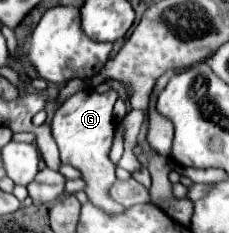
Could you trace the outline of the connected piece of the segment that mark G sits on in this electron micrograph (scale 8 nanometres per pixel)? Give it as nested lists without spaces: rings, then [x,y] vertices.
[[[88,89],[88,91],[74,93],[58,107],[50,125],[52,137],[60,149],[60,161],[64,165],[72,165],[82,173],[82,179],[88,183],[86,195],[90,197],[90,201],[112,215],[124,213],[124,207],[110,197],[110,187],[116,181],[116,165],[108,157],[114,141],[114,131],[116,131],[116,123],[112,115],[116,97],[118,97],[116,91],[96,93],[94,89]]]

